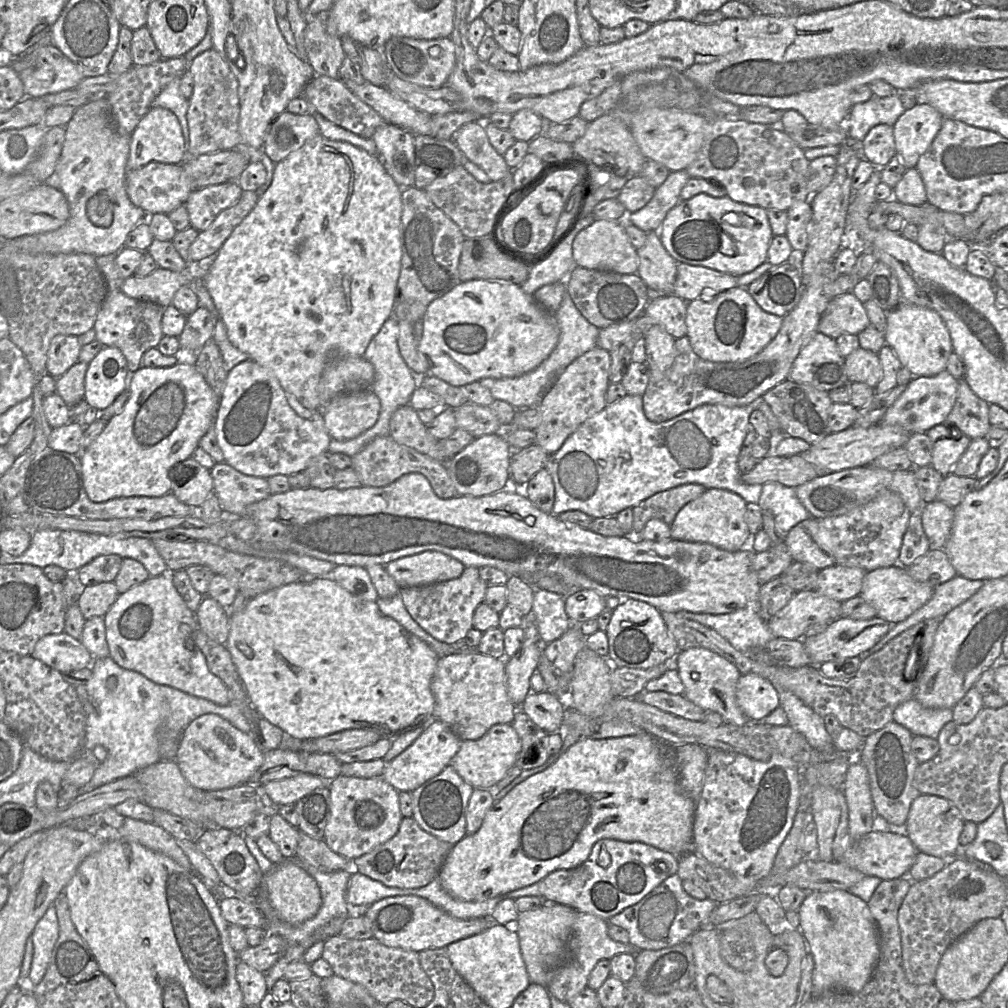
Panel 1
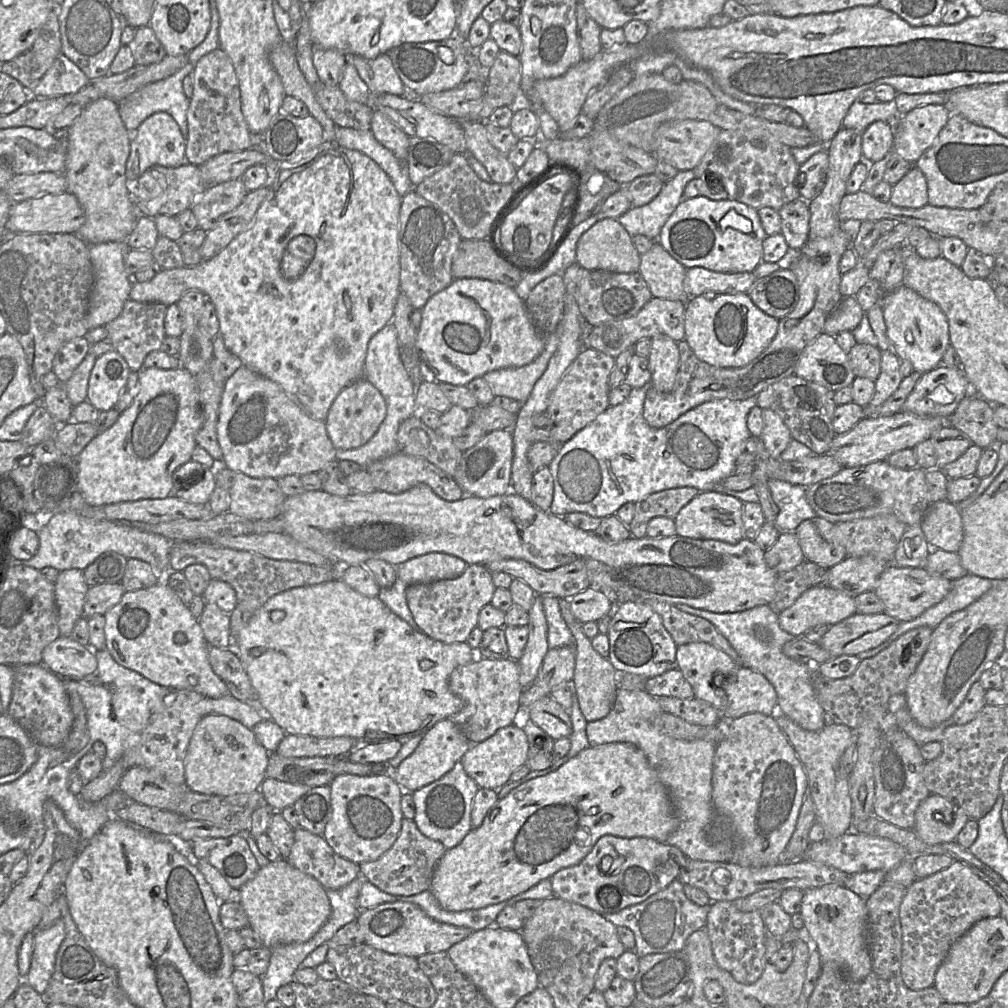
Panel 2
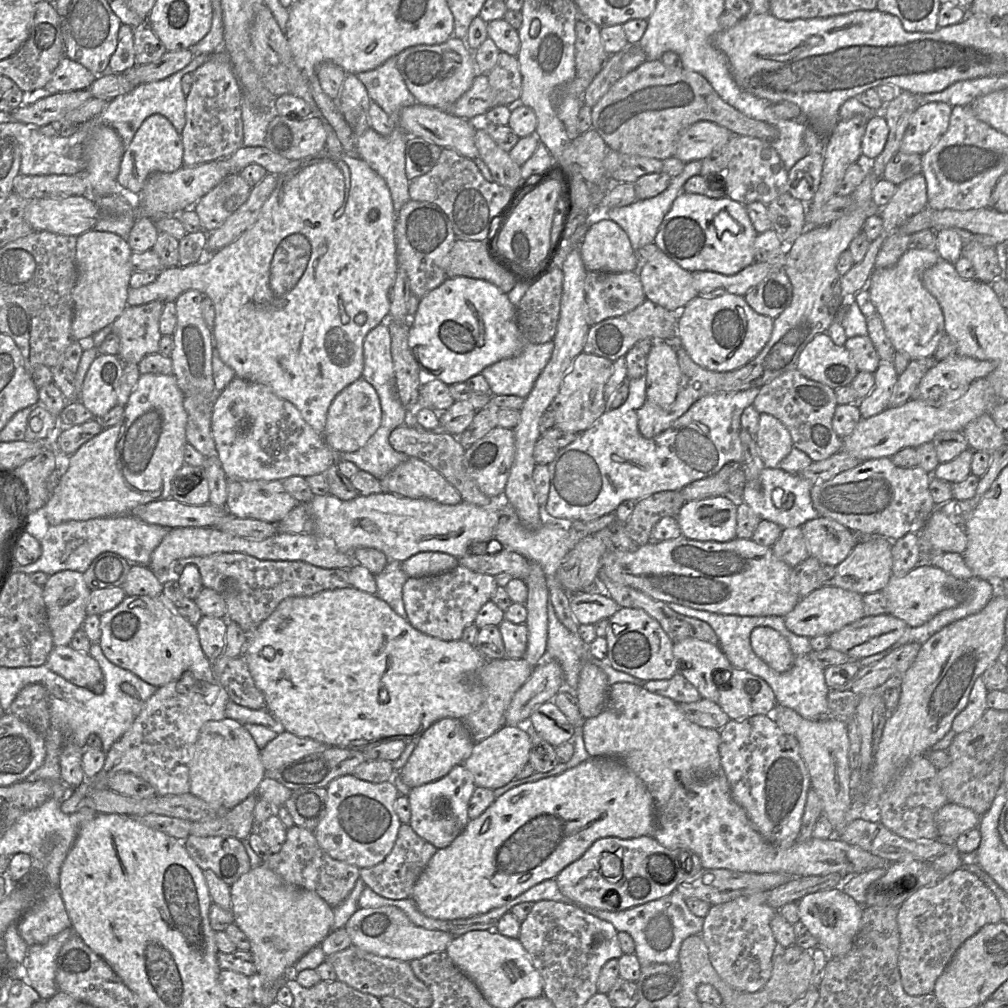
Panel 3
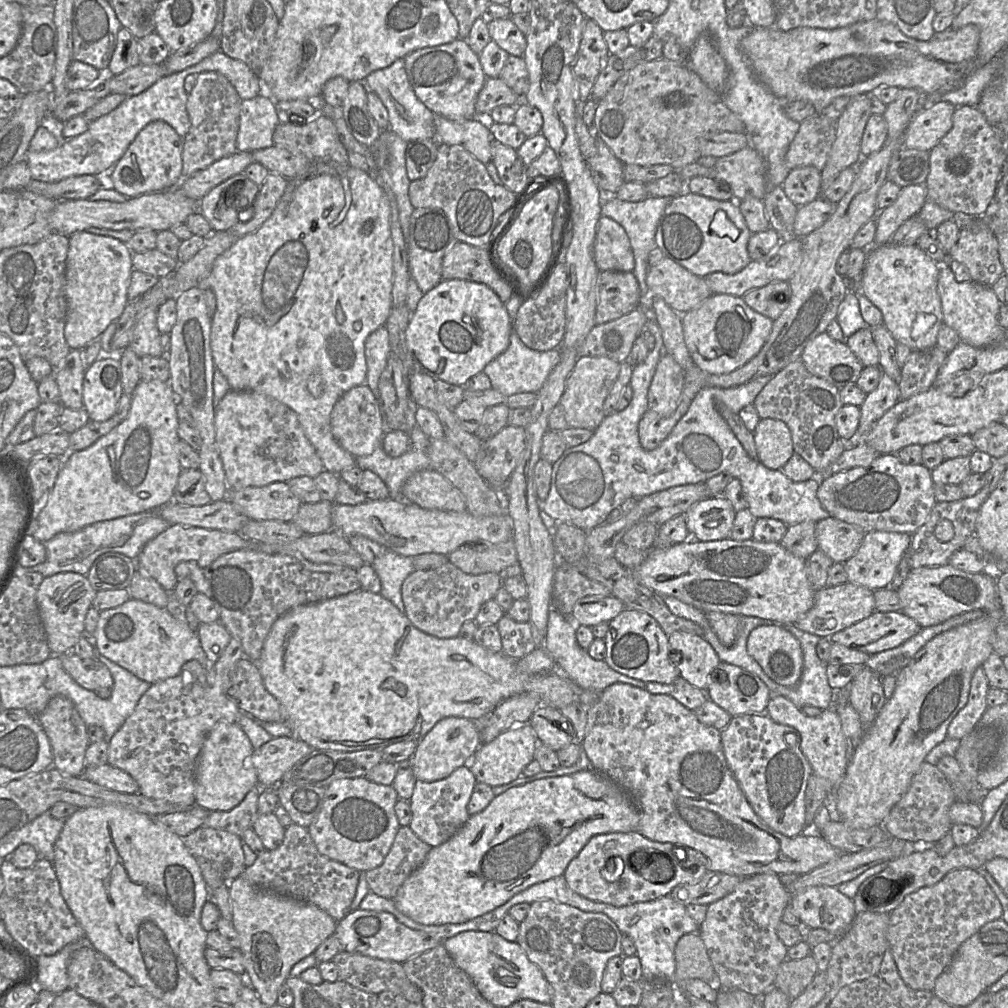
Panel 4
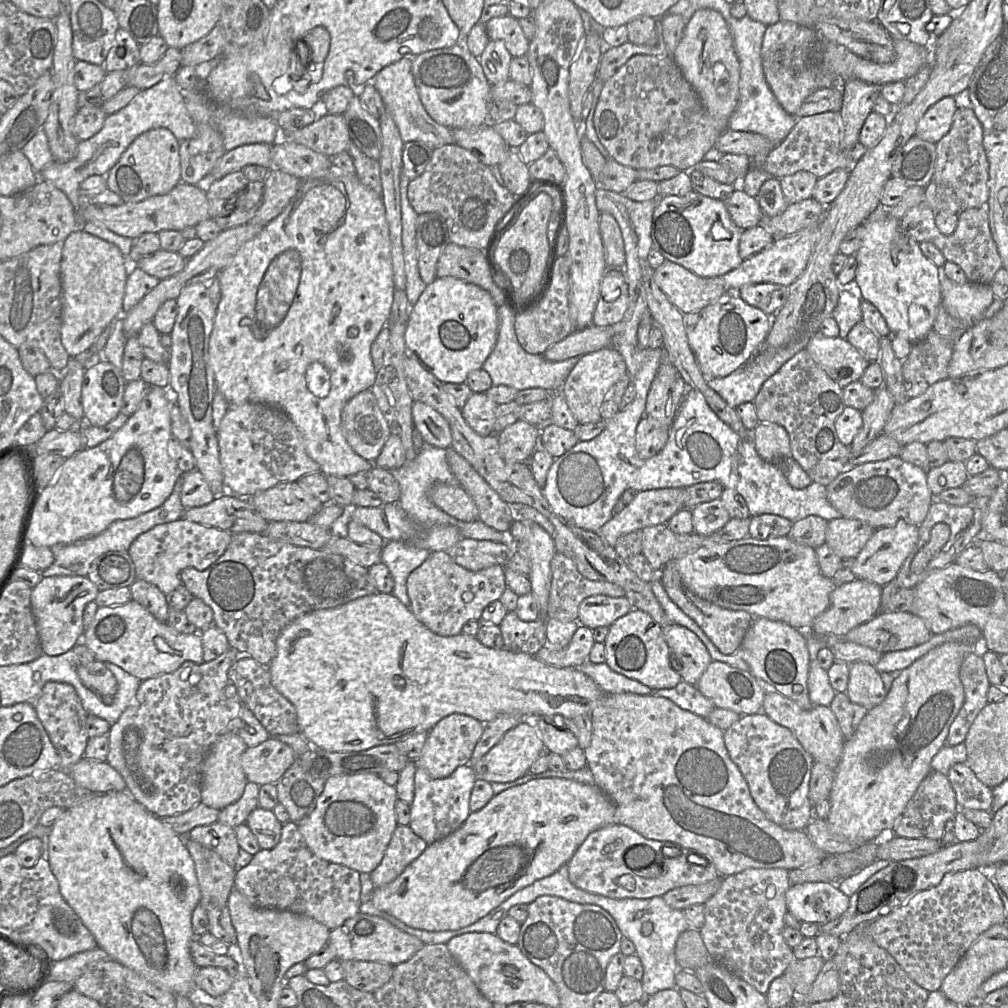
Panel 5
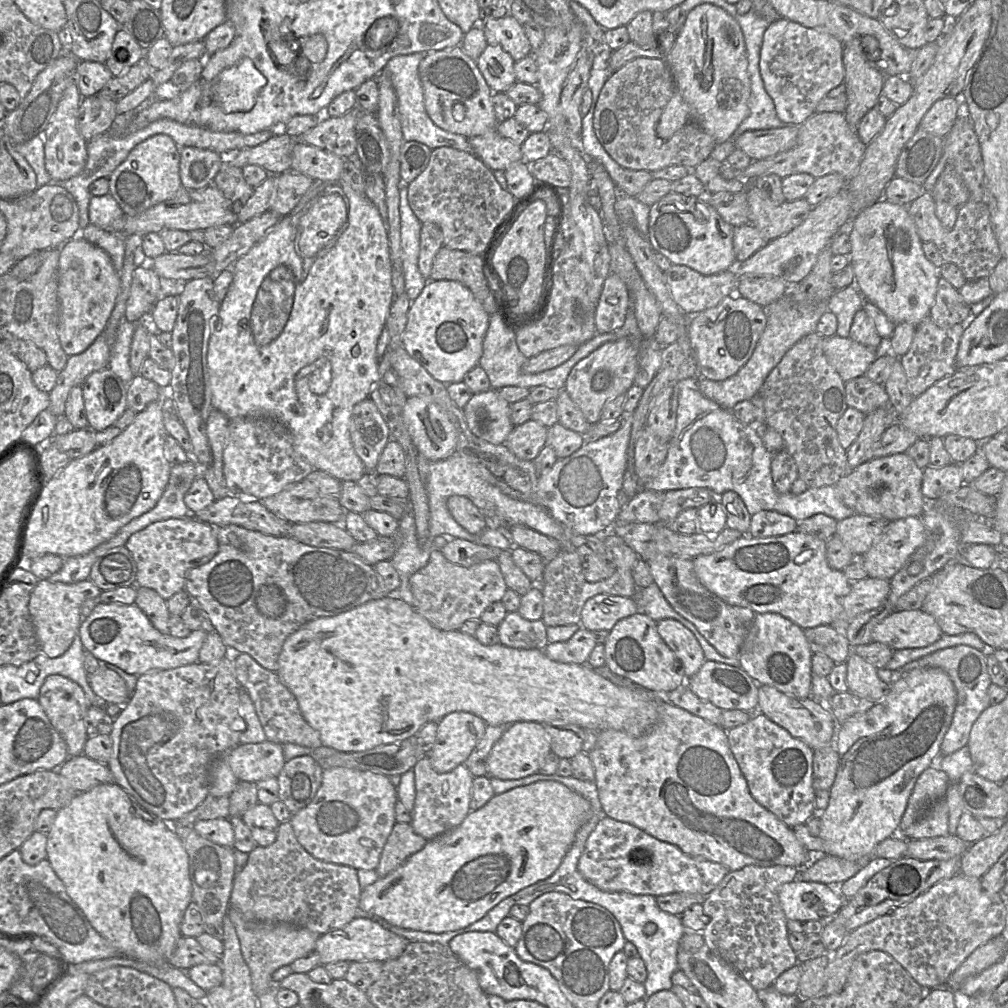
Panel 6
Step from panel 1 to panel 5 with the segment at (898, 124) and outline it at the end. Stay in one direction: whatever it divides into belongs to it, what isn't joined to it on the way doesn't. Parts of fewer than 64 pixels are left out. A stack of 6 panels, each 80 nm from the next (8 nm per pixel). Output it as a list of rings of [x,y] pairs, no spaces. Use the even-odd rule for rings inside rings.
[[[952,96],[937,101],[918,121],[915,135],[936,144],[951,129],[957,108]]]

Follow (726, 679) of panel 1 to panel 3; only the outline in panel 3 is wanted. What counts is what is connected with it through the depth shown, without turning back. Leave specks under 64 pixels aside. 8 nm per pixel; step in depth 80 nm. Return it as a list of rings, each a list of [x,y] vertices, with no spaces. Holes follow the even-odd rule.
[[[687,638],[673,645],[673,654],[677,661],[678,673],[686,678],[699,692],[702,699],[709,699],[715,703],[719,699],[719,686],[714,682],[714,676],[727,678],[733,668],[728,658],[718,645],[706,641]]]

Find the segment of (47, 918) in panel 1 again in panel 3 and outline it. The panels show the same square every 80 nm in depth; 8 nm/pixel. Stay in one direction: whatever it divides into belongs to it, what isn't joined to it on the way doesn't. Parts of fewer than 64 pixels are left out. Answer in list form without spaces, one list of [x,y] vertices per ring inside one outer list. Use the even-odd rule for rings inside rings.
[[[68,928],[44,943],[28,947],[22,977],[39,994],[41,1000],[48,1000],[58,992],[55,981],[56,957],[62,945],[72,935],[72,928]]]

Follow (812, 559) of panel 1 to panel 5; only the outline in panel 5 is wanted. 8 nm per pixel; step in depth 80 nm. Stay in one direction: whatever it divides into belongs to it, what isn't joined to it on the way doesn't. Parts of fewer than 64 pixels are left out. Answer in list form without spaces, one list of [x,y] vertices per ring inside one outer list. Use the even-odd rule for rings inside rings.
[[[832,519],[828,521],[825,544],[842,560],[855,558],[875,530],[857,519]]]

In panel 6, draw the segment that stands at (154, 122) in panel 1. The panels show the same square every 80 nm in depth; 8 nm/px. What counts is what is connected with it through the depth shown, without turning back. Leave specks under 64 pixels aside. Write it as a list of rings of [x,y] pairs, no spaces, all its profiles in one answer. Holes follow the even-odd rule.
[[[156,134],[135,146],[110,175],[109,193],[124,216],[135,216],[173,197],[181,189],[180,147],[166,134]]]

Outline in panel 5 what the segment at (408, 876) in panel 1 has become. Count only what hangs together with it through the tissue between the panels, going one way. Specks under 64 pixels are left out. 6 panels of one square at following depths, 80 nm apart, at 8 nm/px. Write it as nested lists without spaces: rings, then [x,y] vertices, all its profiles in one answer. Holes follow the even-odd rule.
[[[398,824],[385,850],[381,863],[370,873],[375,888],[395,880],[428,844],[409,825]]]

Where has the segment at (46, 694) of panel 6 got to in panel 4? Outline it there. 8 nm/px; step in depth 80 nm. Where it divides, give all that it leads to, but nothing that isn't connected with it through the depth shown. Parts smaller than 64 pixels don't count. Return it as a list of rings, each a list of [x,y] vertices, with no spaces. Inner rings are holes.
[[[55,696],[49,700],[37,719],[44,729],[52,748],[52,766],[66,775],[82,776],[86,768],[85,752],[90,742],[87,737],[87,726],[73,702],[65,696]]]

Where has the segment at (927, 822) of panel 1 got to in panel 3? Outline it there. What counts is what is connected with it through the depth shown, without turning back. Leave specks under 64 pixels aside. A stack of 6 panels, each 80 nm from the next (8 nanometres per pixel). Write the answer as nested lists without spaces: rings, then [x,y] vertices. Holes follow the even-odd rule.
[[[947,802],[935,815],[938,838],[954,843],[960,834],[978,827],[980,818],[969,808]]]

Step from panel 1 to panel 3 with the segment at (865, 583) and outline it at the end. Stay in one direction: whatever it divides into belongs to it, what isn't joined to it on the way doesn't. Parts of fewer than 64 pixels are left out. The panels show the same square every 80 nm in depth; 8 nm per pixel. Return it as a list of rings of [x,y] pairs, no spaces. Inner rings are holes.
[[[920,563],[901,577],[892,575],[882,592],[888,602],[889,614],[903,620],[909,627],[917,627],[939,612],[965,601],[970,595],[967,580],[956,578],[930,563]]]

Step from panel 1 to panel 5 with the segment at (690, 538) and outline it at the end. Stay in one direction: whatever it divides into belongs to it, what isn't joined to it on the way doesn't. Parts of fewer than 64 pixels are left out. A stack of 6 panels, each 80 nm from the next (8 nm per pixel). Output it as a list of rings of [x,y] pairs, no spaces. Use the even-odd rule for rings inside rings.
[[[720,498],[700,503],[691,509],[694,531],[700,535],[710,535],[731,519]]]

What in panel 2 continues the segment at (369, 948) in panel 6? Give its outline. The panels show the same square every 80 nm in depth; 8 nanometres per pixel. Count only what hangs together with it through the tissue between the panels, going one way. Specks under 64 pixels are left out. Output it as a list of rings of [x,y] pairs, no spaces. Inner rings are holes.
[[[397,901],[361,910],[356,918],[364,943],[389,954],[418,958],[429,953],[447,951],[468,937],[473,930],[438,922],[413,903]]]

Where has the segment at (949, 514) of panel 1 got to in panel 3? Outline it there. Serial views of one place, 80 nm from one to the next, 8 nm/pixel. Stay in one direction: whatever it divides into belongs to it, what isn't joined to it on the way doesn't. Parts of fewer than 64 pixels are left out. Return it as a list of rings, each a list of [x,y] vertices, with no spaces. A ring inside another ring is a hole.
[[[936,507],[926,520],[922,530],[936,551],[962,554],[967,546],[964,528],[953,523],[940,507]]]

